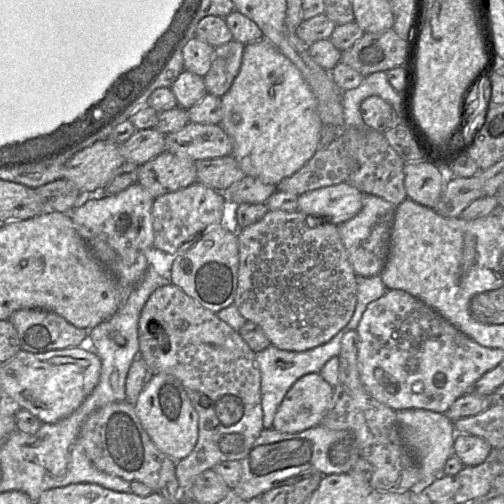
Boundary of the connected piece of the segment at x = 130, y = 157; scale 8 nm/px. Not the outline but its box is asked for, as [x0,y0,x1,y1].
[119,128,178,166]

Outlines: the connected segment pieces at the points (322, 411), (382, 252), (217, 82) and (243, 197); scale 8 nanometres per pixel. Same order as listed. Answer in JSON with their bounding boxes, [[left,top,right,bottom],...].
[[272,372,334,433],[338,194,397,275],[204,39,245,96],[222,176,277,205]]

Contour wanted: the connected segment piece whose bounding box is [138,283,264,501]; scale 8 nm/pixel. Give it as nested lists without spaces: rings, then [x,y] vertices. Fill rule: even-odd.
[[[170,283],[157,288],[144,305],[138,323],[139,357],[142,358],[154,374],[168,374],[178,379],[184,387],[194,409],[198,414],[198,440],[193,451],[176,463],[176,478],[183,492],[183,500],[192,500],[191,490],[197,476],[217,464],[225,461],[242,461],[250,452],[253,443],[263,430],[263,410],[261,400],[262,373],[256,353],[251,350],[238,331],[223,322],[217,313],[204,308],[195,299],[188,296],[178,286]]]

